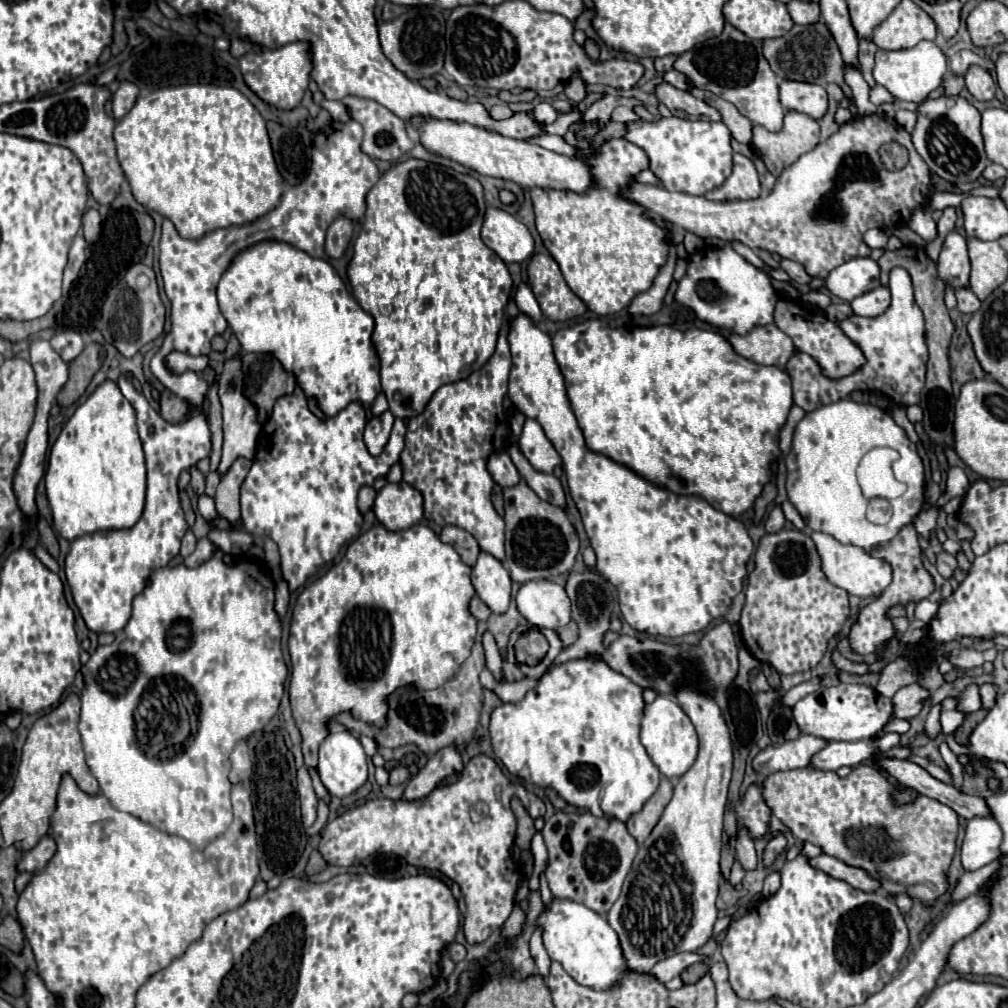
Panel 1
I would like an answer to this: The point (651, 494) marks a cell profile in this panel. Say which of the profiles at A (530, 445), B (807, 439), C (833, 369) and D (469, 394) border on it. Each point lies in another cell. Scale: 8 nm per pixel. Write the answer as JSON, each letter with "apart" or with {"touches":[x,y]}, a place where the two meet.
{"A":{"touches":[547,437]},"B":"apart","C":"apart","D":{"touches":[510,360]}}

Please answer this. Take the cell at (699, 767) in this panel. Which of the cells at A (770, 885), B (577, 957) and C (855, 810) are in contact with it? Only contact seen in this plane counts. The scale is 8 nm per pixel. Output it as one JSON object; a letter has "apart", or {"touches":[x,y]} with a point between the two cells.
{"A":"apart","B":{"touches":[619,944]},"C":"apart"}

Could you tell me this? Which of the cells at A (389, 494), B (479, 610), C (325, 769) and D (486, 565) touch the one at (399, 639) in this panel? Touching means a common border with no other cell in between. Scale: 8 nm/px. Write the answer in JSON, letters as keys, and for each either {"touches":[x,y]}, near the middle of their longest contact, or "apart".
{"A":{"touches":[396,530]},"B":{"touches":[471,611]},"C":{"touches":[318,750]},"D":{"touches":[471,582]}}

